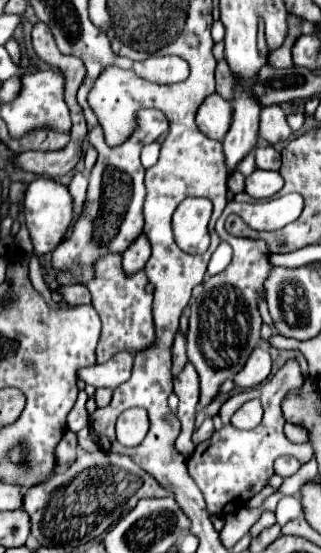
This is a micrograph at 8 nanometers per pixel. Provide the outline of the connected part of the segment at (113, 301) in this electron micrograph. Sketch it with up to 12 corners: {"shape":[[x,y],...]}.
{"shape":[[120,255],[88,285],[102,319],[106,363],[154,345],[144,271],[124,275]]}

